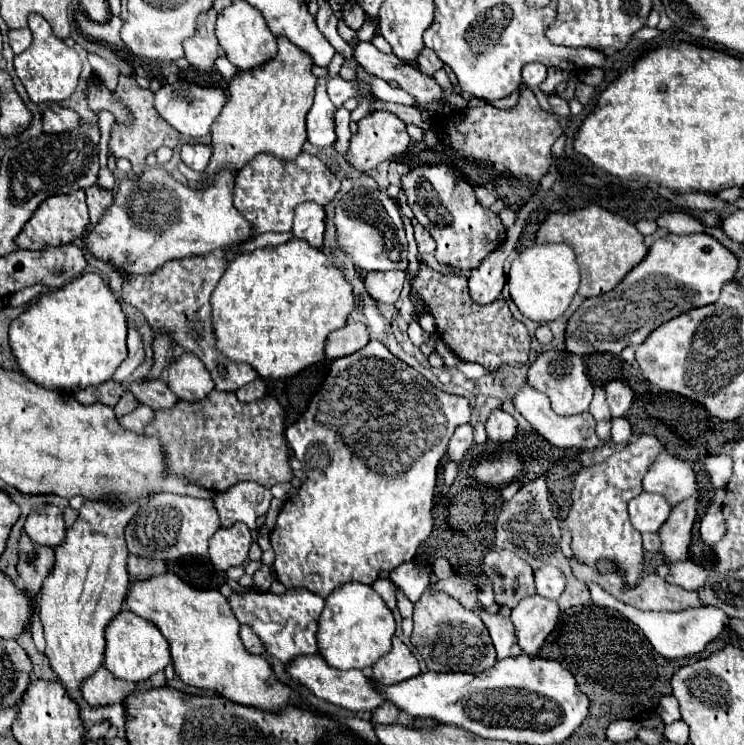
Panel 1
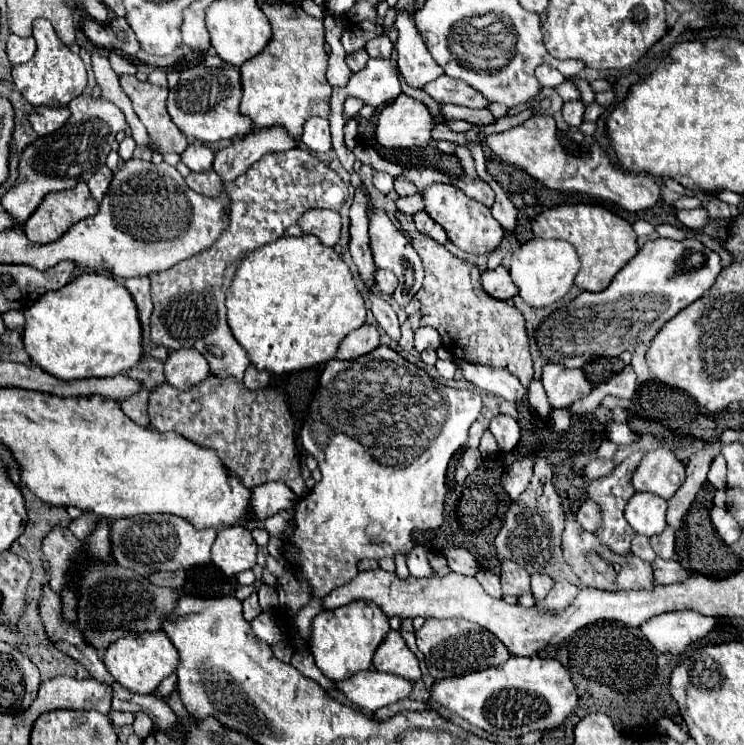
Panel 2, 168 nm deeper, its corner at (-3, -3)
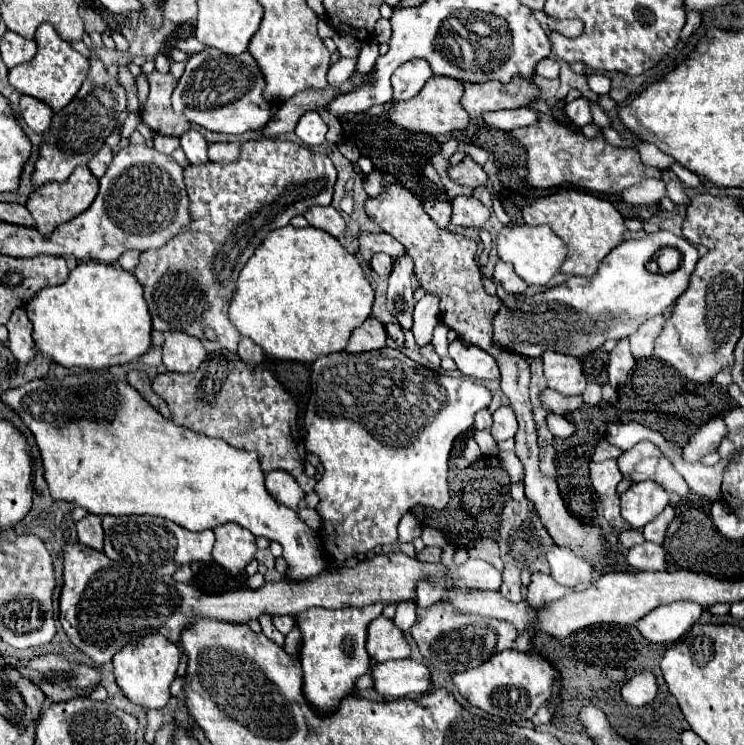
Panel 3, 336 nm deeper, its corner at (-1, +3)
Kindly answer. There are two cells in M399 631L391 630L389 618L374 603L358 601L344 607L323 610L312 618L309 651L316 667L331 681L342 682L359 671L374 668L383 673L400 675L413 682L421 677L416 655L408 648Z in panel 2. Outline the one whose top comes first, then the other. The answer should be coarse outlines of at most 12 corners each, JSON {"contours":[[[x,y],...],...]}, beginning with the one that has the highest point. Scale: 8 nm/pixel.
{"contours":[[[358,601],[312,618],[316,667],[342,682],[372,668],[389,618]],[[399,631],[378,645],[372,667],[413,682],[421,677],[416,655]]]}

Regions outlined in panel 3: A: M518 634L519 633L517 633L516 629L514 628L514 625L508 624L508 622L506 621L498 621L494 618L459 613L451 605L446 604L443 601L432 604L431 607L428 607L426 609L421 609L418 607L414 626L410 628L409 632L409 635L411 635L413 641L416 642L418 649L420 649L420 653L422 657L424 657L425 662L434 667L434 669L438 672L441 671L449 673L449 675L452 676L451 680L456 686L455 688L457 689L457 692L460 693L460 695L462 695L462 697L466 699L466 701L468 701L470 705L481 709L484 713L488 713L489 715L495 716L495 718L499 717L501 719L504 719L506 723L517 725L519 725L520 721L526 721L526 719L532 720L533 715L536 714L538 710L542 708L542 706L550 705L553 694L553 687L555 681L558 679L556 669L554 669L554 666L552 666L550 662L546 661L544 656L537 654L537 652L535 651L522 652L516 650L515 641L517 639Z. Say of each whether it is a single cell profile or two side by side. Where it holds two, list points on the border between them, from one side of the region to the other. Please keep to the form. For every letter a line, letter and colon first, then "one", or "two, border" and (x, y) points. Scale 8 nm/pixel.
A: two, border (514, 648), (496, 652), (478, 666), (461, 670), (452, 677)

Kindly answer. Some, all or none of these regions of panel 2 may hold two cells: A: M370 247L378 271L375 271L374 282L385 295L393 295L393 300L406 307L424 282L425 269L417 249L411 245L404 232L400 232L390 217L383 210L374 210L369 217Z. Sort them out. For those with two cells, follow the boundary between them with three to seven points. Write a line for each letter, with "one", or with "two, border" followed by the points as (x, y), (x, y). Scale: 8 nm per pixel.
A: two, border (378, 268), (388, 269), (396, 277), (397, 284), (393, 294)

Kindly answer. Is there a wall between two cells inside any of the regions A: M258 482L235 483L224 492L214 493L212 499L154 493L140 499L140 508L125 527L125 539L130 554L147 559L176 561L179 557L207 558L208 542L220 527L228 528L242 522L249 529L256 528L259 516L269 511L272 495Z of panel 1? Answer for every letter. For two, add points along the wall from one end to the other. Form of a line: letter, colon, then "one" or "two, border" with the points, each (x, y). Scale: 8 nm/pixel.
A: two, border (212, 499), (211, 501), (218, 513), (221, 526)

